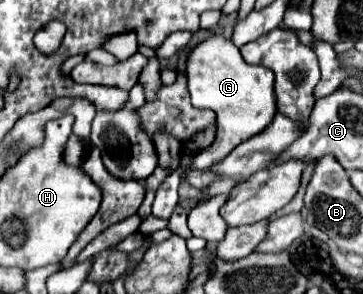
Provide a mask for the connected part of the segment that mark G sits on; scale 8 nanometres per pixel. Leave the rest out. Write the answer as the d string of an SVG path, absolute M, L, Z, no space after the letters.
M215 35L193 49L187 61L189 93L195 107L211 109L217 115L215 139L199 151L191 169L209 169L223 161L239 143L261 133L277 115L277 99L273 91L273 73L259 65L243 61L239 49L225 37Z

